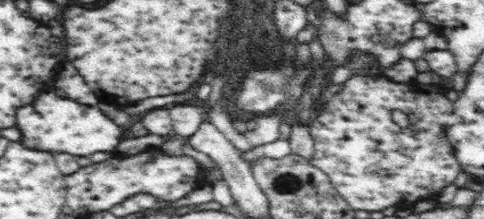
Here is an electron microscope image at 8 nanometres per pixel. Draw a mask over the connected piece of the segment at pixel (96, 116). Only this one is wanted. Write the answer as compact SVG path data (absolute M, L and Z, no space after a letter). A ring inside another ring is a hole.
M39 94L31 104L21 107L16 124L21 133L19 141L29 149L45 148L47 152L69 152L89 156L95 152L111 152L121 142L121 128L95 106L83 106L55 94Z

